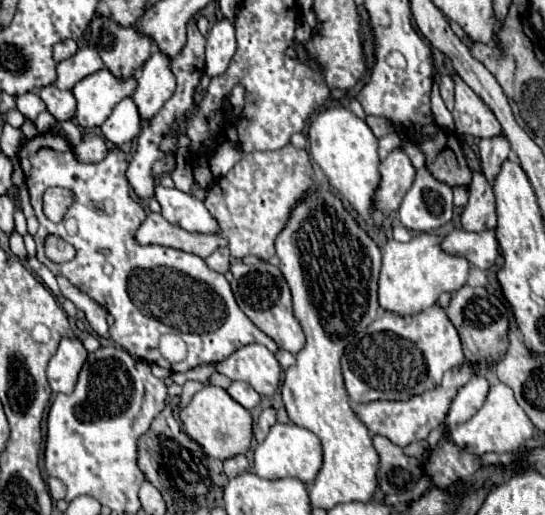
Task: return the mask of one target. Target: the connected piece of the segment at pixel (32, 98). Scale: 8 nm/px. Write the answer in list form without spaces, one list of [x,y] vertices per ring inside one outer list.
[[[24,93],[24,95],[18,95],[16,105],[18,105],[18,111],[20,111],[26,119],[36,119],[38,113],[46,111],[46,105],[44,105],[42,99],[38,97],[38,93]]]

